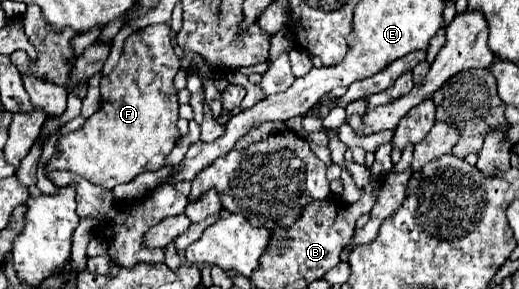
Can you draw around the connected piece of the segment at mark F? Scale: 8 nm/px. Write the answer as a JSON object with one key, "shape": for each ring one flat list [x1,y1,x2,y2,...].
{"shape":[[159,23,143,27,131,33,125,39,125,47,117,67,107,75,101,77,101,107,93,113,87,123,69,135,59,137,55,145,55,153,47,163,47,171,71,171,75,175,85,177,93,185,101,185,103,189,113,189,115,185,133,181,143,171,155,171,165,163,165,157,173,151,179,129,179,101,177,91,173,87,173,77,179,71,179,57,173,51,171,43,171,25]]}

